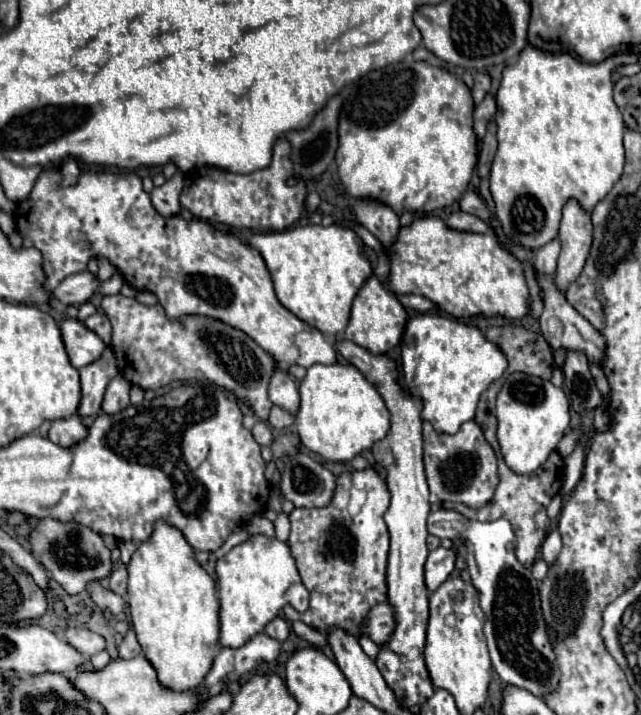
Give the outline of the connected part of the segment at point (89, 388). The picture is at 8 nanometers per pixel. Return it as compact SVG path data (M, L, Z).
M108 346L100 360L84 366L80 372L80 386L82 386L82 398L78 406L78 416L96 416L100 412L100 404L104 398L104 390L110 384L114 376L118 376L116 358L112 354L112 348Z

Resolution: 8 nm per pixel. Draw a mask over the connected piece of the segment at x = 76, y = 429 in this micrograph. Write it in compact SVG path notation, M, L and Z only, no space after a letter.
M74 414L70 418L52 422L52 426L48 430L48 440L52 440L54 444L60 444L60 446L72 446L72 444L84 440L86 434L88 434L88 428Z

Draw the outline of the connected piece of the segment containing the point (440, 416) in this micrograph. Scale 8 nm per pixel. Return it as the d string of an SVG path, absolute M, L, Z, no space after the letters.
M434 312L414 316L406 326L400 346L402 346L404 386L410 396L416 396L422 400L422 404L424 404L422 418L428 420L438 434L456 434L456 430L464 422L472 420L480 394L494 380L498 380L508 366L504 354L500 354L500 350L496 350L496 346L492 346L492 342L488 342L476 326L468 326L460 320L450 320L450 318L446 318L442 314L434 314Z

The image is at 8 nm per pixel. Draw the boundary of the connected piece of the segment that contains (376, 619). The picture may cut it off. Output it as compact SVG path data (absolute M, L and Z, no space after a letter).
M388 602L376 604L370 614L368 614L368 622L364 626L364 632L378 644L388 644L392 634L396 628L396 618L394 618L394 606Z

